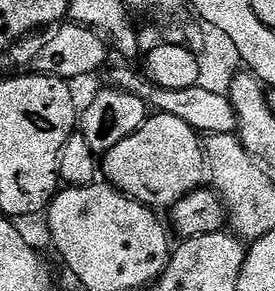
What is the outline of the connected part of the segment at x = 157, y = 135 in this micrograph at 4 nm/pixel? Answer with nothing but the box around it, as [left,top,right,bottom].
[102,112,210,211]

